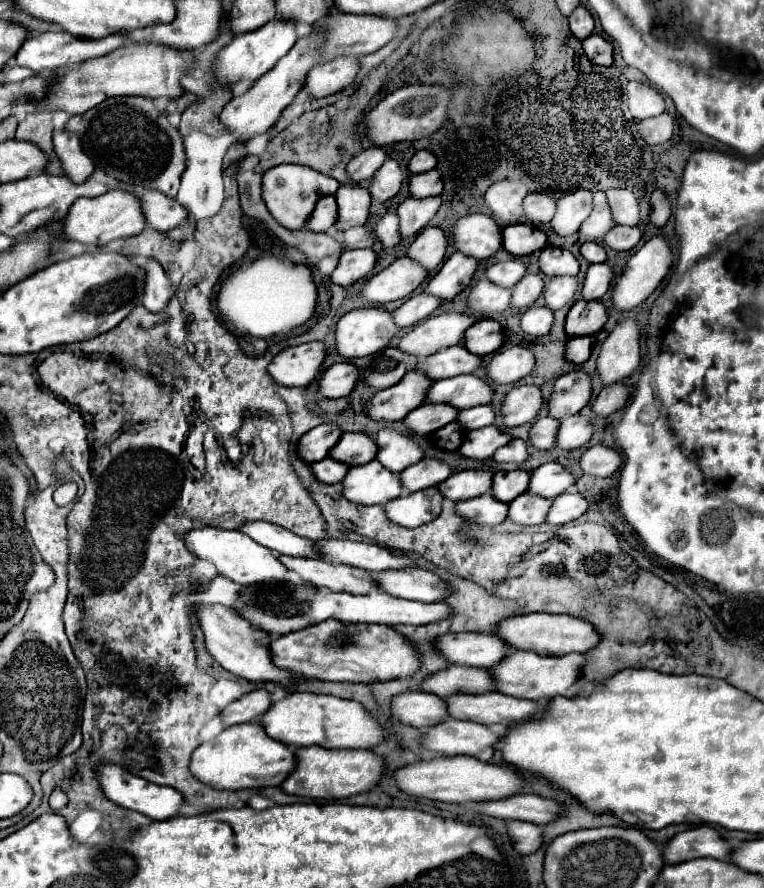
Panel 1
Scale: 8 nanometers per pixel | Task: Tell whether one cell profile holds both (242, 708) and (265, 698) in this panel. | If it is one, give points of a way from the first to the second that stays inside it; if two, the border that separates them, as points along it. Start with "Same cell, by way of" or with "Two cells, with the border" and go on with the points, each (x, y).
Same cell, by way of (253, 702)

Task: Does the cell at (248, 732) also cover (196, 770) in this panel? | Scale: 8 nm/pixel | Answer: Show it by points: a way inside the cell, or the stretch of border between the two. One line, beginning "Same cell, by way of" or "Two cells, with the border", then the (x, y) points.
Same cell, by way of (249, 748)

